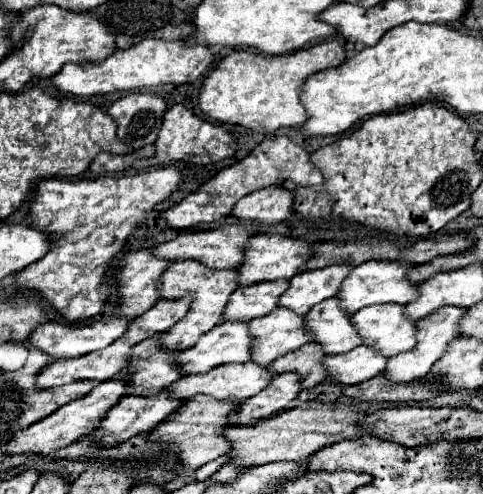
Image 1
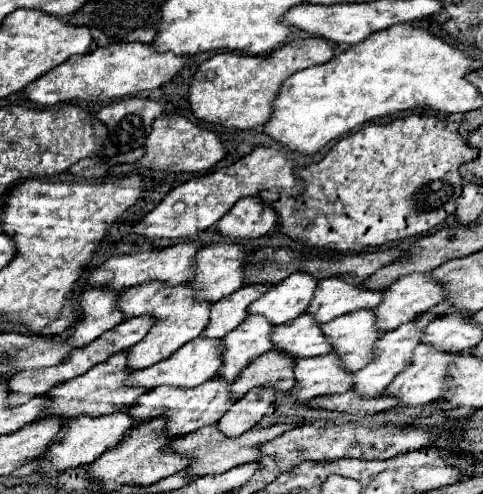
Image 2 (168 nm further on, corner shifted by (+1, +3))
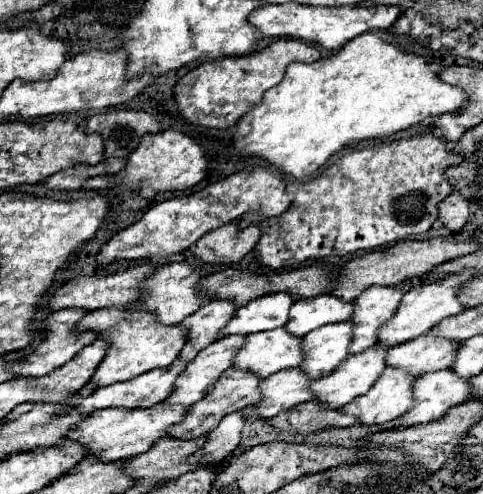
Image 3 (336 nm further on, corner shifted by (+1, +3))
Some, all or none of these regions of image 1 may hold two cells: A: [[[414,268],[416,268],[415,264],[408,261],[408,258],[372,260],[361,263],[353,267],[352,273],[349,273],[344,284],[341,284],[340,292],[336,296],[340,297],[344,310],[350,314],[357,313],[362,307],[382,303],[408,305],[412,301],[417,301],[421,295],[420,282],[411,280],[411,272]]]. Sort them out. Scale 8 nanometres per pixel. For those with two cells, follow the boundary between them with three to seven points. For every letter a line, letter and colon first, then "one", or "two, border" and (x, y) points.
A: one

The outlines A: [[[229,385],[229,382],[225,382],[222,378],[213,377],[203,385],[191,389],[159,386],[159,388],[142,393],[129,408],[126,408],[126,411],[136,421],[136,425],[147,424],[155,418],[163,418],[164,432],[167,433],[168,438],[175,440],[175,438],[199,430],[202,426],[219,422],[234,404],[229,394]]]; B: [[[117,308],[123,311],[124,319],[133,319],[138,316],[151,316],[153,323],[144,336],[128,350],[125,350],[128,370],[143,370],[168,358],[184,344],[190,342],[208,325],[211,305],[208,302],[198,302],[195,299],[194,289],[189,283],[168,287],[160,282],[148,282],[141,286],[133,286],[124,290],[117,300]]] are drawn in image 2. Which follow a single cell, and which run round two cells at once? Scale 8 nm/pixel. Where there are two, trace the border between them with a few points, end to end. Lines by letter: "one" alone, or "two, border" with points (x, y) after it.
A: one
B: one

